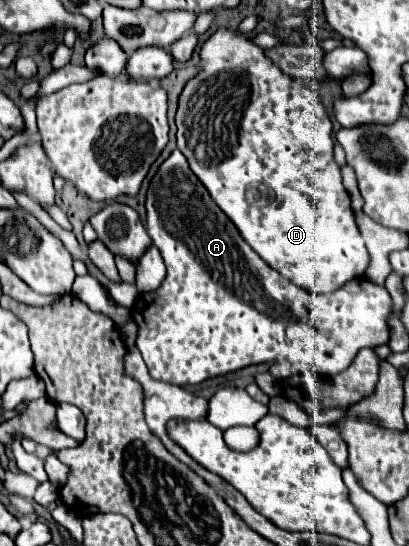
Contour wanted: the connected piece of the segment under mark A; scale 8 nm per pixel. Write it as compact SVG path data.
M173 150L173 154L161 164L155 178L151 180L149 190L147 190L145 208L147 208L147 224L145 224L145 228L147 228L147 234L151 236L153 244L161 250L161 256L163 256L165 266L167 266L167 278L163 280L159 290L141 294L135 300L135 306L131 308L131 316L139 324L137 348L143 354L143 360L145 360L145 364L149 368L149 374L155 380L177 384L177 386L191 386L191 384L199 384L199 382L203 382L207 378L213 378L213 376L221 376L221 374L227 374L227 372L241 370L241 368L251 366L251 364L279 362L279 360L287 360L295 370L301 370L301 372L303 370L313 370L317 376L333 376L333 374L339 374L341 370L345 370L353 362L353 358L357 356L357 352L361 348L375 348L375 346L381 346L381 344L389 342L387 318L393 312L393 300L391 300L389 292L385 290L385 286L373 284L367 278L353 278L343 288L335 290L333 294L313 294L313 292L309 292L305 288L295 286L293 282L283 278L277 270L273 270L253 248L249 248L249 244L237 232L235 224L225 216L225 212L221 212L221 208L217 208L217 204L213 202L209 192L205 192L205 188L201 188L201 182L197 180L197 176L193 176L193 172L189 172L189 166L185 164L185 156L181 156L179 150Z

